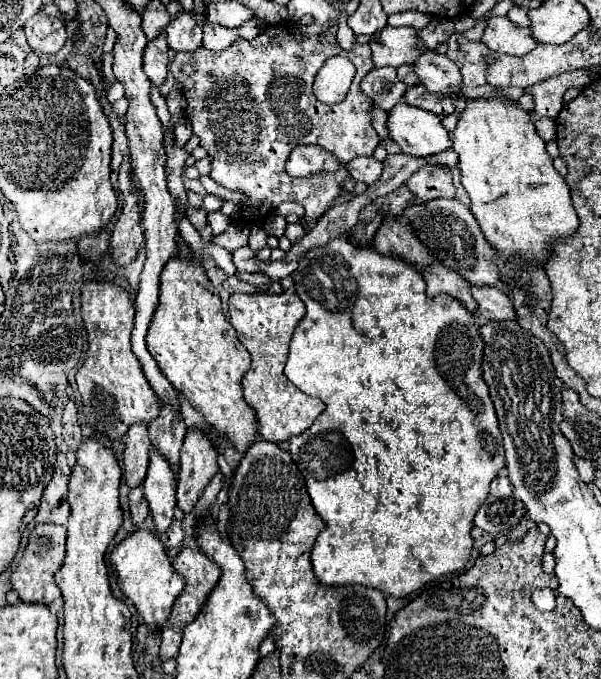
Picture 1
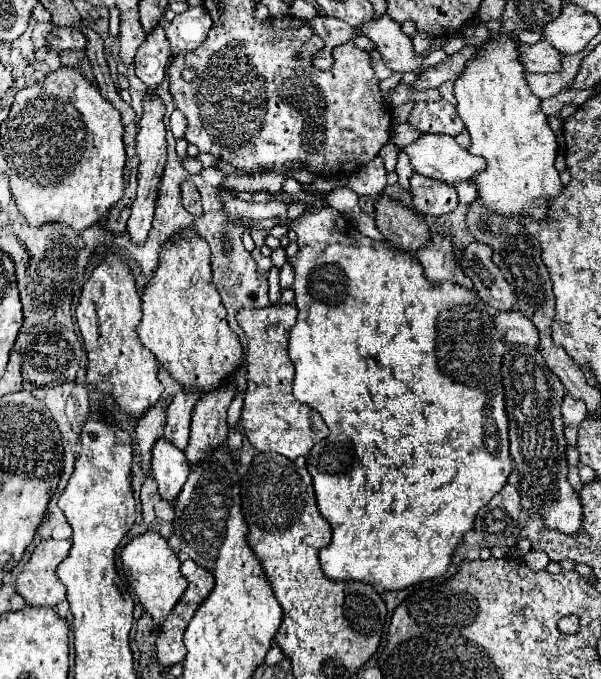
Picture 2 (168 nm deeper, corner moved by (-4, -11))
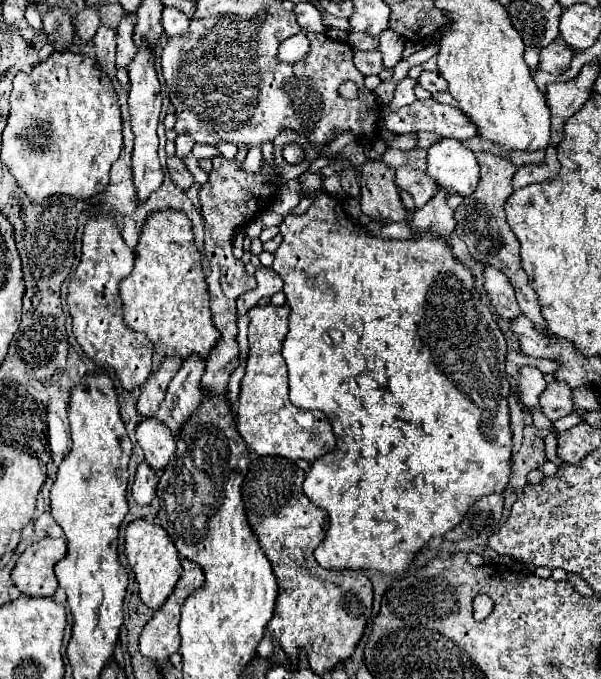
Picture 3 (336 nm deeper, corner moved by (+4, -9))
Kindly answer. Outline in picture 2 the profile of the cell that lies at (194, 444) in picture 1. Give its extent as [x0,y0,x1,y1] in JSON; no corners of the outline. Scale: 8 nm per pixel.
[186,377,236,465]

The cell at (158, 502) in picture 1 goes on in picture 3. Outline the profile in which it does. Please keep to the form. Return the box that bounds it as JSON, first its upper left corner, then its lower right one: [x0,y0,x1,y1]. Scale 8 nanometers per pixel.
[136,417,176,471]

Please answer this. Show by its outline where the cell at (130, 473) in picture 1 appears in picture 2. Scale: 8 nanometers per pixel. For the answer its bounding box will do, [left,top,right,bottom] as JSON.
[136,405,166,473]

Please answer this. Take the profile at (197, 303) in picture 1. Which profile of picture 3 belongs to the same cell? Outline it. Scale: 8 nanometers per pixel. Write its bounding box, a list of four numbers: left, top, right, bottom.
[120,209,220,361]

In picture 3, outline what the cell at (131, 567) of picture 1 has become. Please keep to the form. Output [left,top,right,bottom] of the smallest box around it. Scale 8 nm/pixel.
[124,519,182,611]

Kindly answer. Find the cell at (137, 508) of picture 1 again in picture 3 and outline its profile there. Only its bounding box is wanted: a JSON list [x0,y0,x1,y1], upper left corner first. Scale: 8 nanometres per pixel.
[132,463,158,507]

